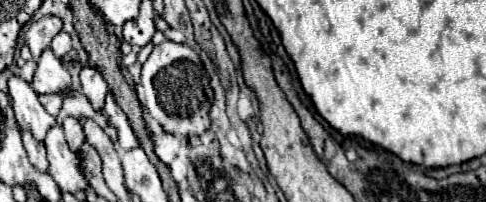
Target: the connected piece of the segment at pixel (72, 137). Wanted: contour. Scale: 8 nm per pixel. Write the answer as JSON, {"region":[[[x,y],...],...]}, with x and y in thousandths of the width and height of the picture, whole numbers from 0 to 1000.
{"region":[[[138,579],[138,589],[130,599],[130,639],[134,639],[134,678],[138,678],[138,708],[142,708],[146,748],[163,757],[171,698],[175,698],[171,629],[167,629],[163,589],[154,589],[154,579]]]}

